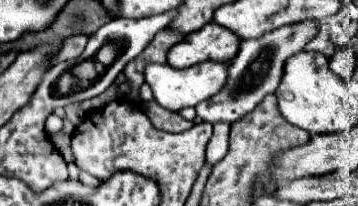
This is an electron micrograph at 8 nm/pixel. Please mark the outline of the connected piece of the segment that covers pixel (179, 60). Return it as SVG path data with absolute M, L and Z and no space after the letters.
M209 22L201 30L191 32L185 36L185 40L177 42L167 54L167 64L179 70L205 60L229 62L237 54L239 42L241 40L233 36L233 32L215 22Z

